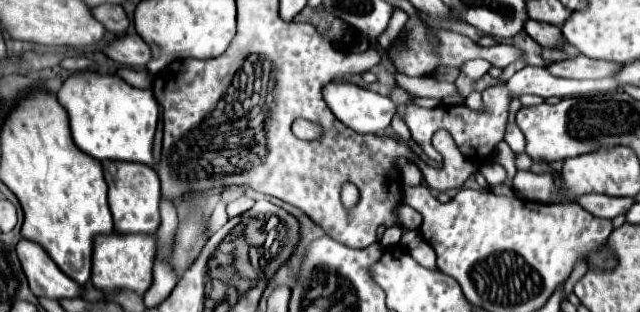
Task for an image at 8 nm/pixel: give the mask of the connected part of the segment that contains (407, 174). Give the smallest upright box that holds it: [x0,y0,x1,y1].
[401,163,421,185]

